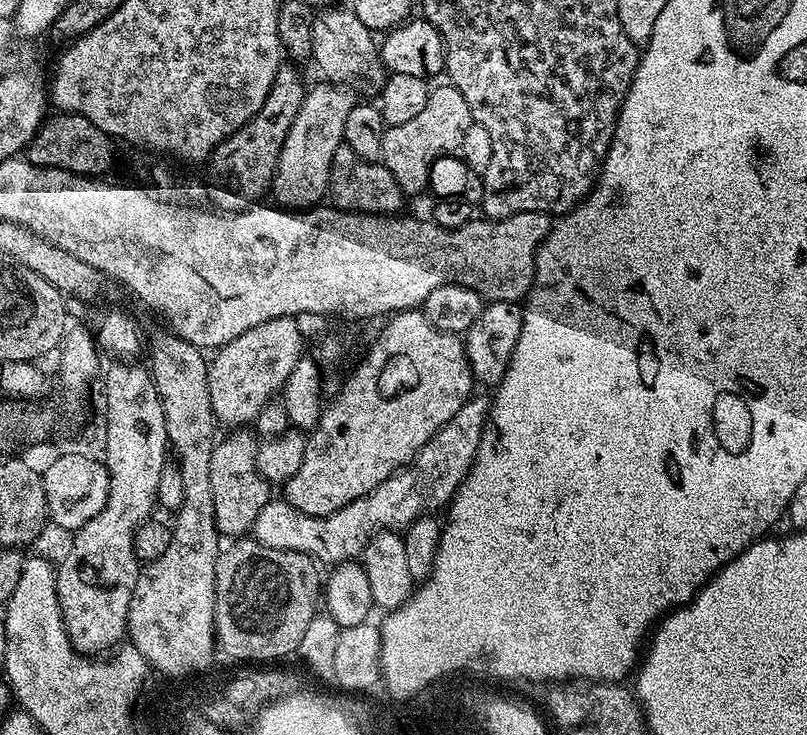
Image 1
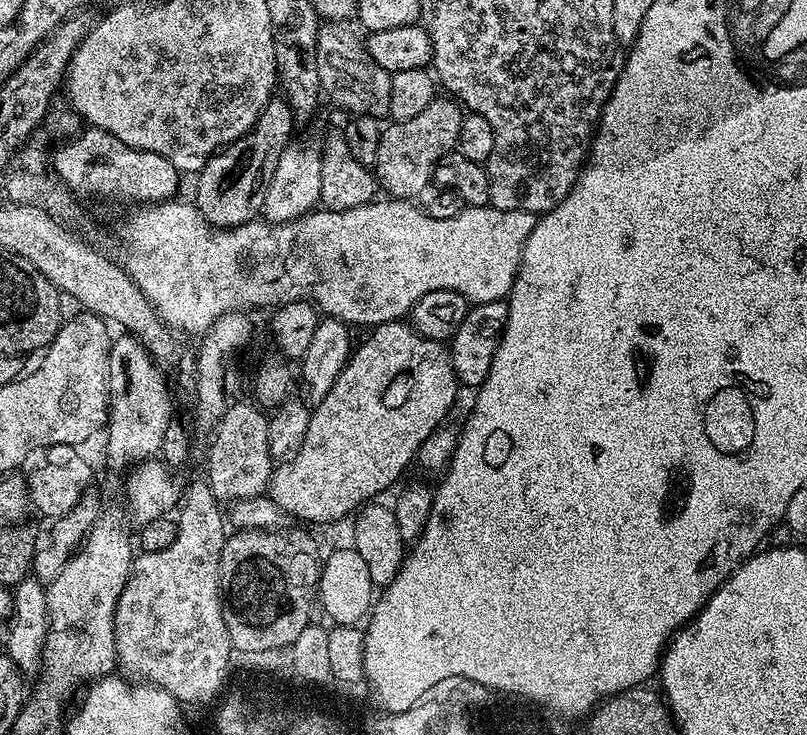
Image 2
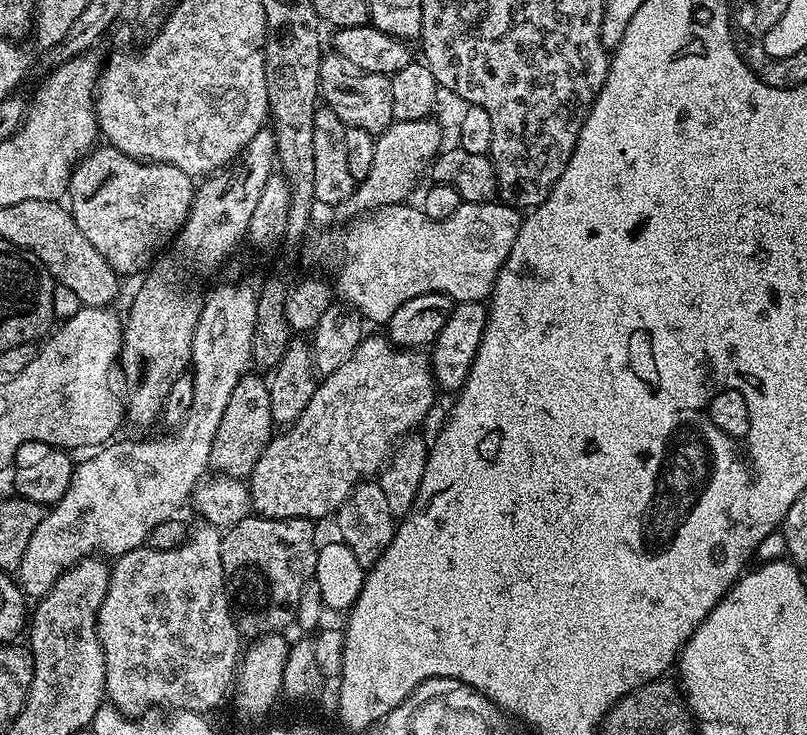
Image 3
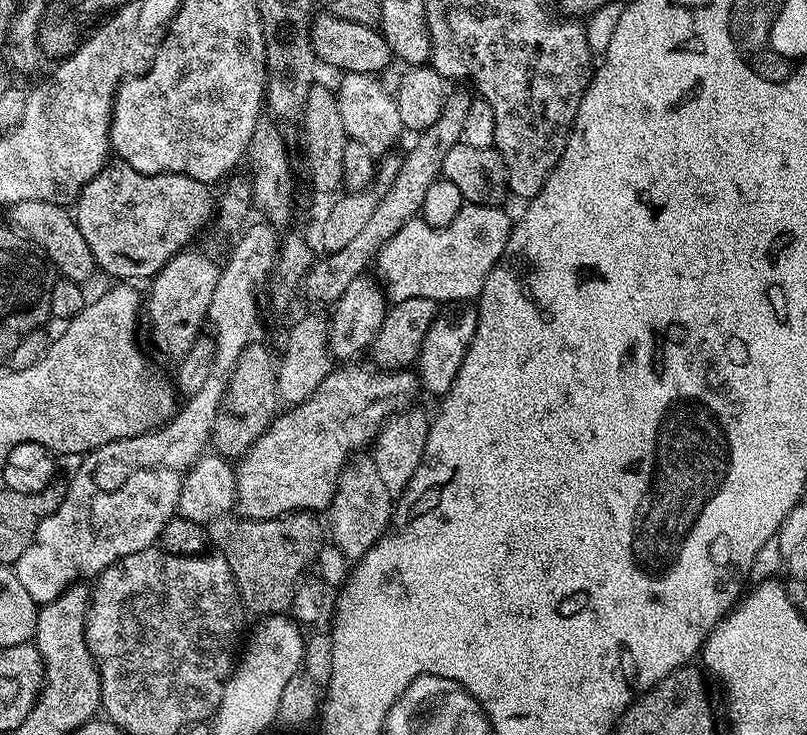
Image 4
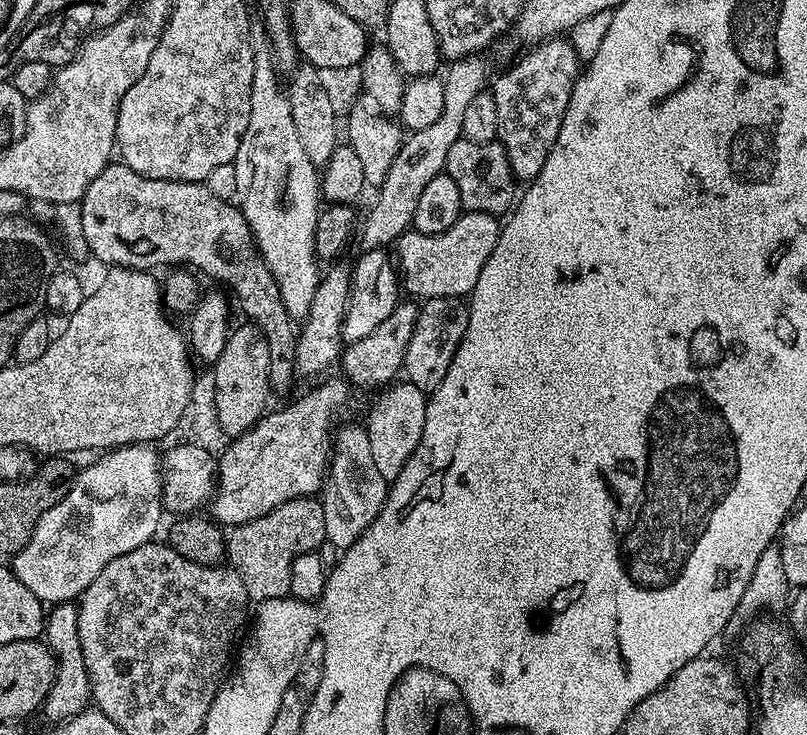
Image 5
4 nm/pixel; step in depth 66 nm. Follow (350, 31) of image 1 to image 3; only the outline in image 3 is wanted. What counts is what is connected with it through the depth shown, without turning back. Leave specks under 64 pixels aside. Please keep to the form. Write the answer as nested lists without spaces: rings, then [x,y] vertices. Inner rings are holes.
[[[335,50],[329,51],[329,56],[327,53],[320,61],[320,95],[323,103],[330,110],[334,110],[334,114],[338,114],[341,122],[349,128],[361,128],[379,134],[394,123],[394,97],[390,94],[391,85],[389,77],[362,70],[354,66],[354,62],[339,56]]]

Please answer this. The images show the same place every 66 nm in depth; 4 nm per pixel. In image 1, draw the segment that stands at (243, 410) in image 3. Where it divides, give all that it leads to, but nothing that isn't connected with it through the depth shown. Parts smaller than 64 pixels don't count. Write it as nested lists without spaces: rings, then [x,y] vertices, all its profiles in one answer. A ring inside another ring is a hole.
[[[232,430],[227,434],[229,436],[221,444],[219,441],[213,447],[210,458],[210,490],[214,493],[214,522],[221,537],[244,538],[251,533],[254,518],[258,518],[258,510],[262,510],[262,506],[266,506],[266,502],[270,499],[270,492],[268,492],[270,485],[268,481],[262,478],[262,474],[256,465],[257,437],[248,430]]]

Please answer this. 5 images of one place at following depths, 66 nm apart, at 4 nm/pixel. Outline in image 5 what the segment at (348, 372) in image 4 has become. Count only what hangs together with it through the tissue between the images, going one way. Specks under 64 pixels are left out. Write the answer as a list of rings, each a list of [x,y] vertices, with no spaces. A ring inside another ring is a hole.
[[[343,379],[327,380],[322,388],[298,397],[289,408],[269,411],[253,428],[235,437],[224,453],[219,453],[210,509],[221,525],[245,524],[270,514],[282,502],[316,496],[323,489],[333,449],[332,411],[342,407],[350,393]]]

